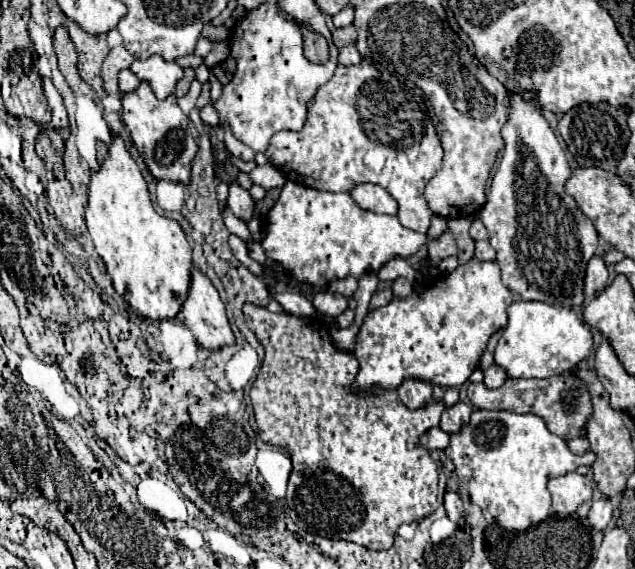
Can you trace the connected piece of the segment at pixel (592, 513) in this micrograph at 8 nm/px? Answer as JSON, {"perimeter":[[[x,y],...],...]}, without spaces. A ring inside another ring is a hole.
{"perimeter":[[[598,499],[598,501],[592,501],[592,507],[590,507],[588,513],[588,523],[593,529],[600,529],[604,531],[608,527],[612,519],[612,503],[608,499]]]}

